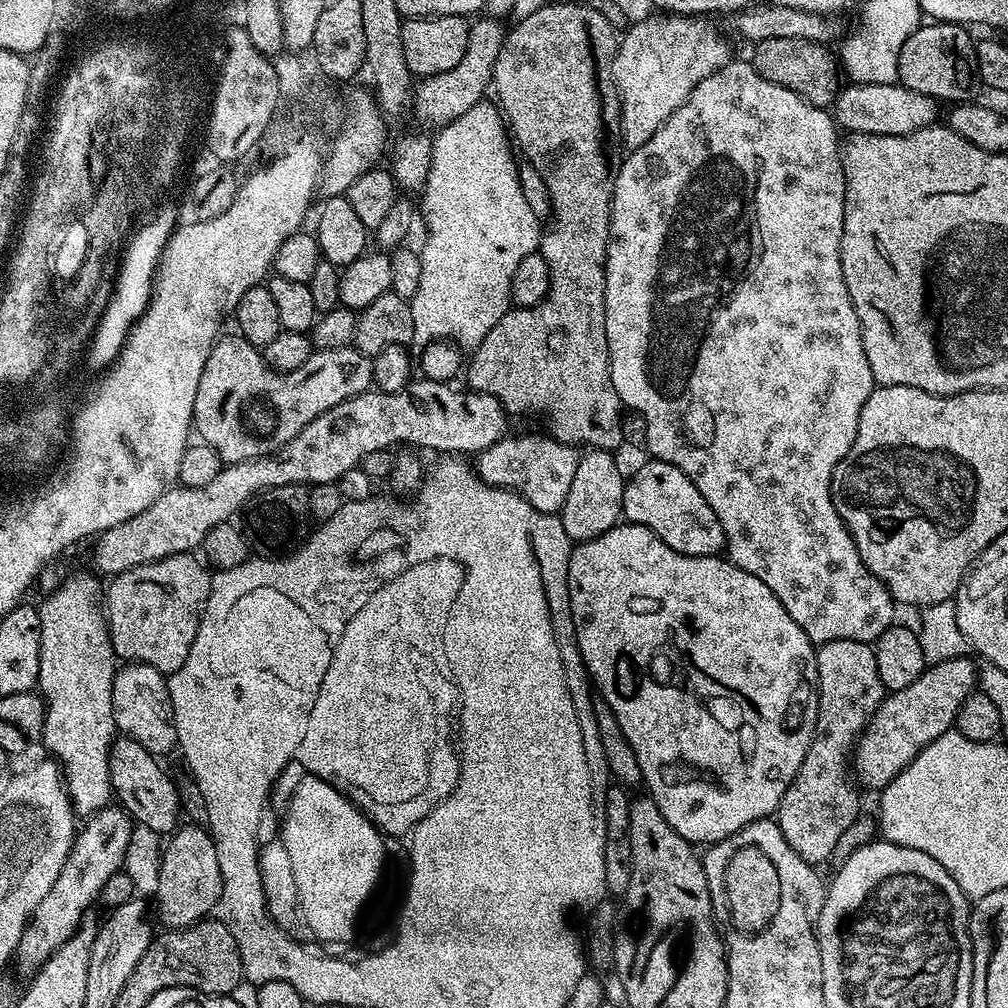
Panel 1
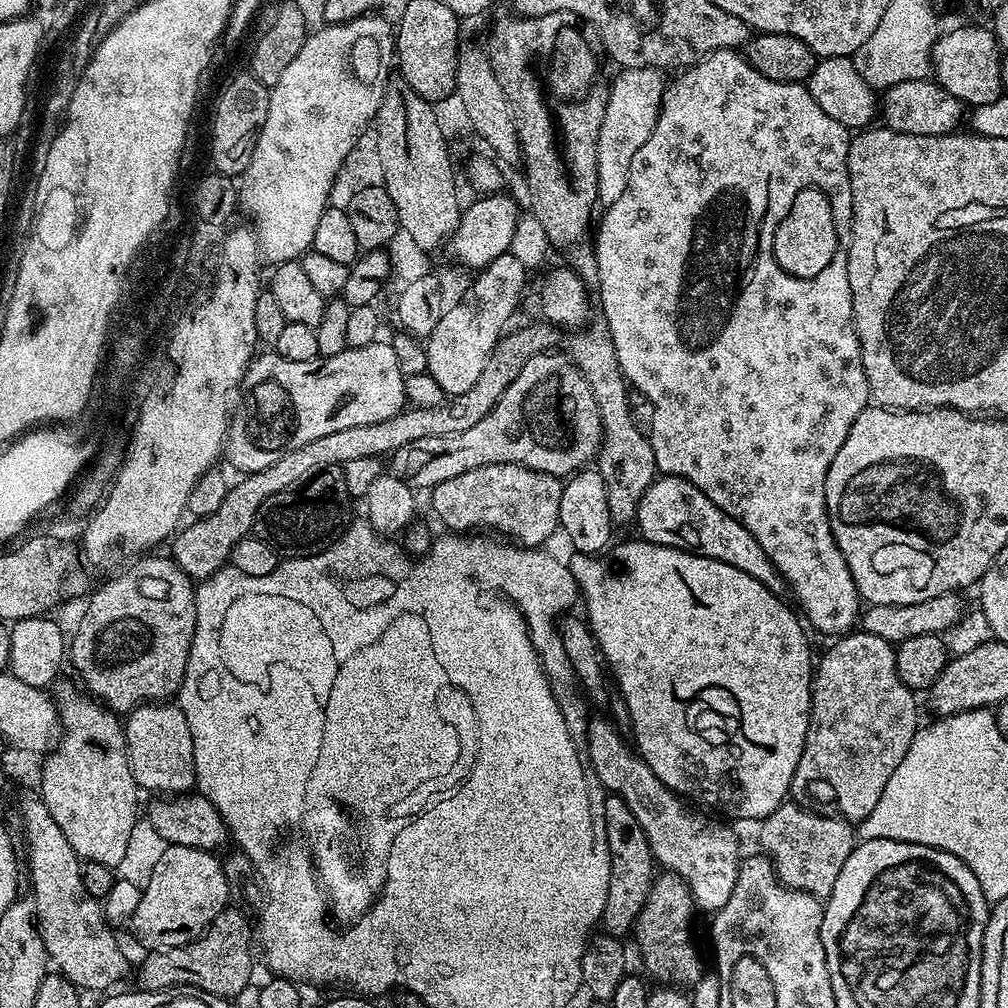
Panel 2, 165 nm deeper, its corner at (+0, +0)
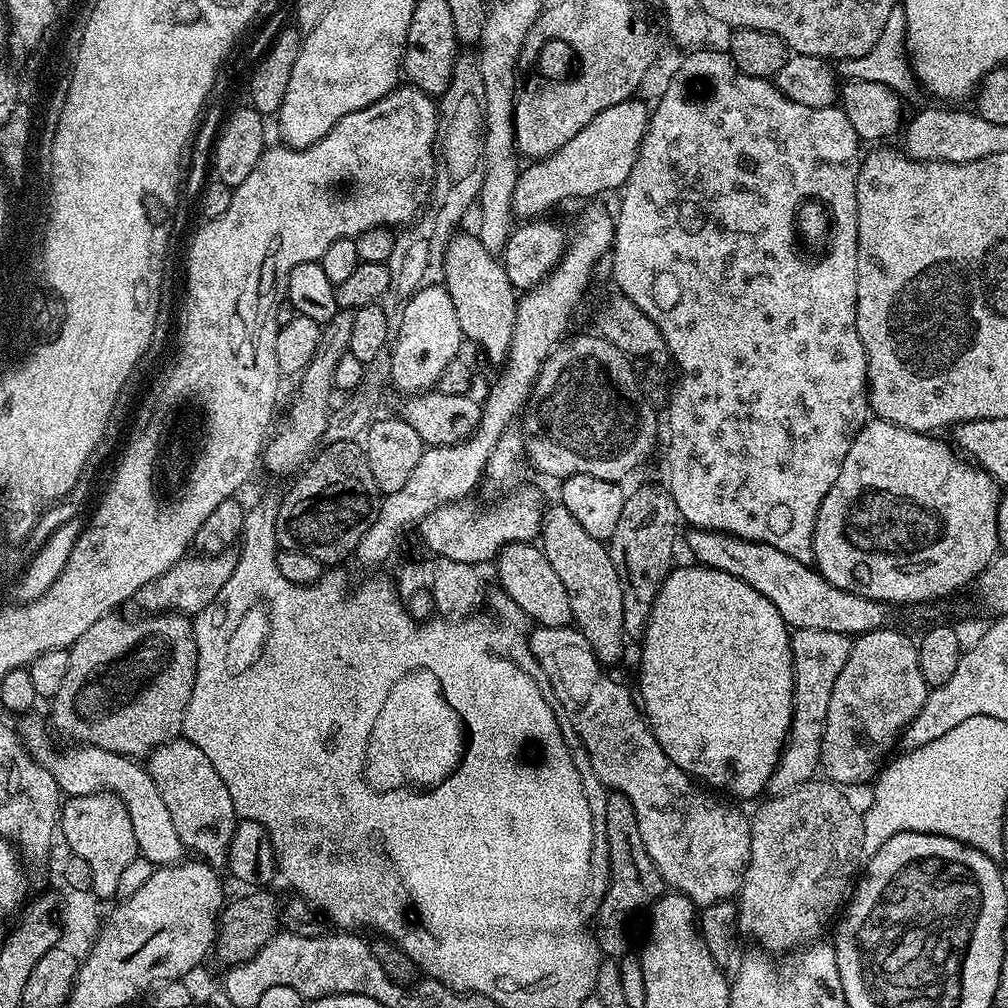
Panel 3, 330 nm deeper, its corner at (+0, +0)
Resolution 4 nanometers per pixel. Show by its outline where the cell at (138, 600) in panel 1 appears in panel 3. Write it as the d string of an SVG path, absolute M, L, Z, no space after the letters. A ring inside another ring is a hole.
M179 612L144 614L136 618L140 620L127 620L126 617L120 615L109 614L103 616L98 622L94 622L94 626L90 626L90 630L86 630L86 634L82 634L82 638L78 638L78 642L74 642L72 647L68 649L70 662L66 669L66 679L62 682L61 688L58 689L58 694L51 697L50 700L50 704L52 704L52 724L58 731L65 732L72 739L69 741L75 742L77 745L110 750L111 752L117 752L119 756L144 758L158 746L177 739L184 731L184 715L188 709L190 694L194 690L194 678L198 666L196 629L193 621Z

